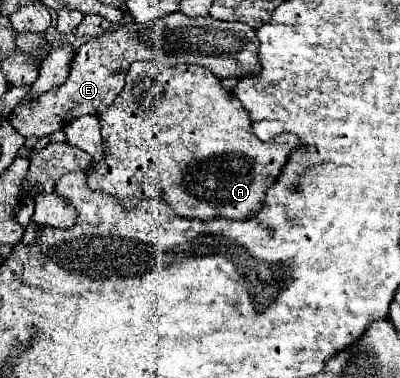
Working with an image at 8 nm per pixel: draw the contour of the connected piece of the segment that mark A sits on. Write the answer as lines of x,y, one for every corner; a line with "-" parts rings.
139,60
133,62
127,70
127,78
125,78
125,86
121,90
121,104
111,104
109,110
105,110
99,116
101,122
101,136
103,136
103,162
97,164
89,174
89,186
91,188
99,188
105,194
117,198
125,208
133,208
137,206
139,200
145,198
161,198
165,200
171,210
181,216
181,218
199,218
203,222
213,220
213,218
229,218
229,220
245,220
245,218
255,218
257,210
261,210
263,206
263,198
265,192
269,190
269,186
273,186
273,182
277,182
281,170
285,168
285,162
289,162
289,158
293,156
293,150
301,150
301,140
295,134
279,134
277,138
269,140
269,142
261,142
259,138
255,138
255,134
249,130
249,122
247,122
247,112
243,110
241,102
227,92
219,78
209,72
209,68
205,66
197,66
197,64
175,64
175,66
159,66
153,60

